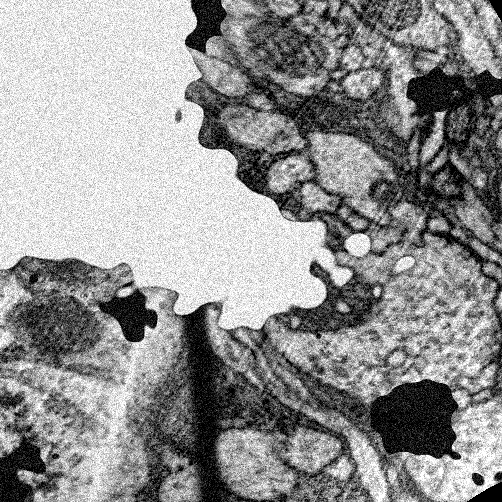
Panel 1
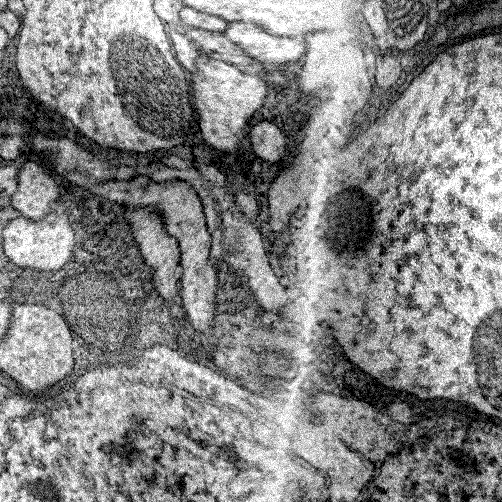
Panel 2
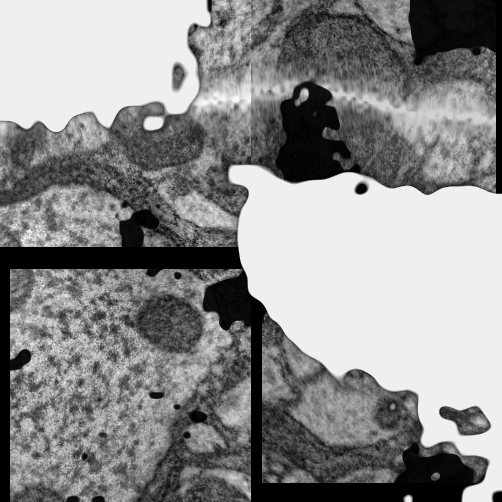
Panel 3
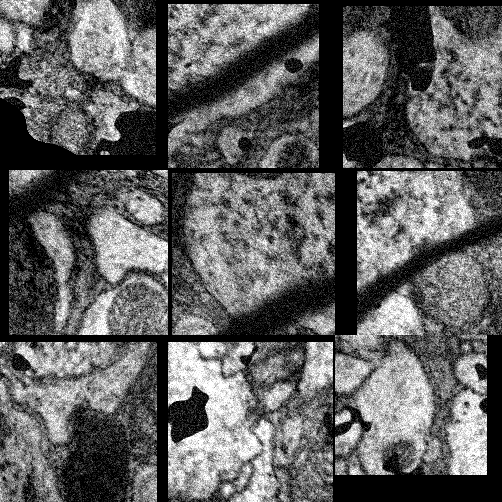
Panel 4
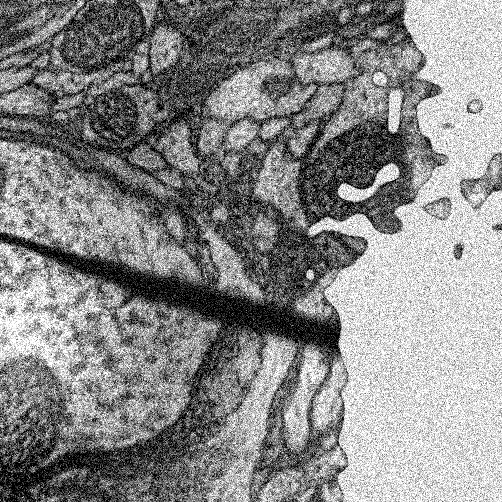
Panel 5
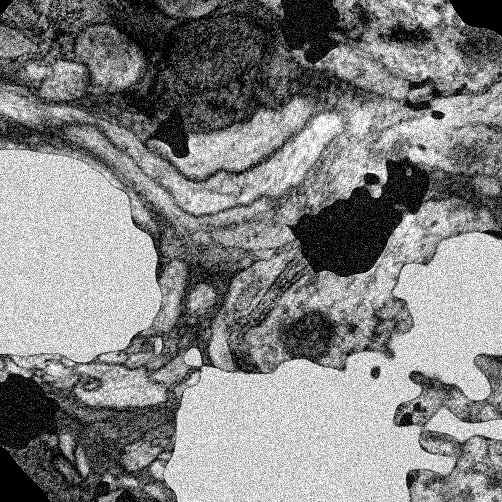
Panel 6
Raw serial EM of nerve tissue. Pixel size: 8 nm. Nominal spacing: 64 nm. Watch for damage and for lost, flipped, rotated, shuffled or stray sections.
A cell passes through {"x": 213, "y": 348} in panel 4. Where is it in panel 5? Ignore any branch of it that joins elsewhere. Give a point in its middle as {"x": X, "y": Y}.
{"x": 327, "y": 98}

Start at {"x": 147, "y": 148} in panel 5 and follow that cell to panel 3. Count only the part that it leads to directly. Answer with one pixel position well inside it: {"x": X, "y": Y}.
{"x": 202, "y": 439}

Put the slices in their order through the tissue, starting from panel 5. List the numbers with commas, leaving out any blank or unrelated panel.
5, 6, 2, 1, 3, 4

